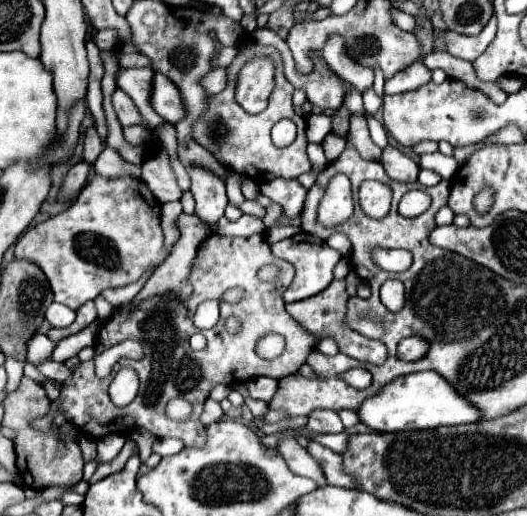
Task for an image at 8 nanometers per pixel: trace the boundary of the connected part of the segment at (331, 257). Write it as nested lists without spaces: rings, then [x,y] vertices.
[[[305,232],[297,234],[297,236],[291,236],[287,240],[271,244],[271,252],[273,252],[273,256],[291,262],[297,268],[297,274],[295,274],[291,286],[283,294],[285,302],[297,302],[297,300],[315,296],[317,292],[325,290],[333,282],[333,268],[335,268],[335,264],[341,258],[341,254],[337,250],[329,248],[325,240],[319,240],[313,234],[305,234]]]

